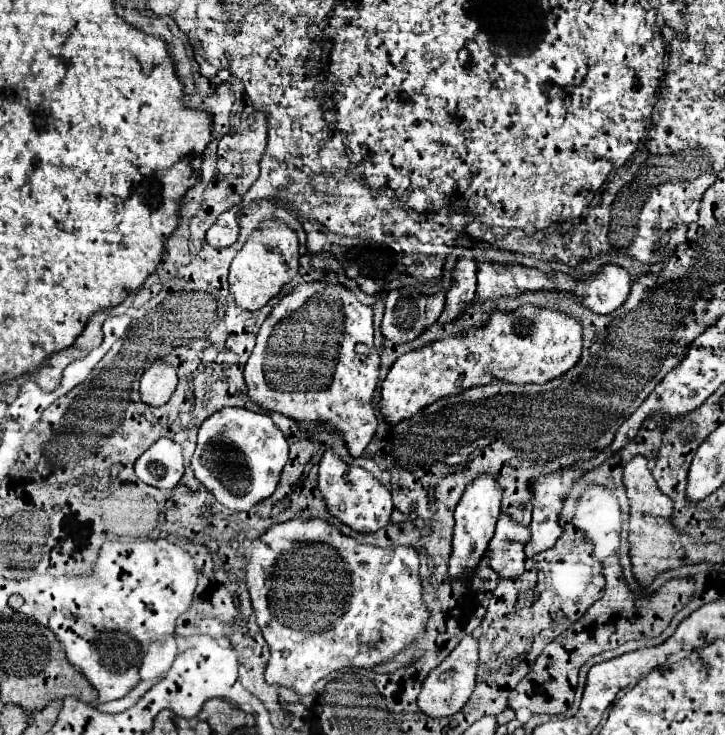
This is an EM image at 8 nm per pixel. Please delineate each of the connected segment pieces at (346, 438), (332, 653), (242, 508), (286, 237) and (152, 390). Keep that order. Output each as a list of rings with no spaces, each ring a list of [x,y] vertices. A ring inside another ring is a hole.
[[[325,274],[323,280],[319,282],[313,282],[313,284],[299,284],[291,294],[287,294],[285,298],[281,298],[281,302],[271,310],[271,314],[267,316],[267,320],[263,322],[259,334],[257,334],[257,344],[255,344],[255,350],[253,354],[249,356],[247,364],[245,364],[245,384],[247,384],[247,394],[249,398],[263,410],[267,412],[279,412],[287,418],[293,418],[299,428],[303,430],[317,430],[319,426],[323,428],[329,428],[333,432],[337,432],[339,436],[343,436],[343,442],[345,446],[349,448],[349,454],[351,456],[361,456],[365,446],[371,442],[373,434],[375,434],[375,426],[377,426],[377,420],[375,420],[375,412],[373,412],[373,404],[371,404],[371,398],[373,398],[373,392],[375,392],[375,386],[377,386],[377,380],[379,380],[379,354],[373,346],[373,310],[365,304],[361,304],[355,294],[351,294],[351,290],[347,290],[345,286],[341,286],[337,282],[337,278],[333,274]],[[359,346],[367,346],[369,354],[361,354],[357,352]]]
[[[295,516],[289,522],[275,524],[271,526],[261,538],[253,542],[253,552],[251,560],[247,564],[247,584],[249,584],[249,594],[253,602],[253,610],[257,614],[257,624],[261,626],[263,638],[267,640],[271,648],[271,658],[265,670],[265,680],[269,684],[281,684],[287,688],[293,688],[299,694],[311,694],[313,684],[321,678],[325,678],[329,672],[345,668],[345,666],[359,666],[359,668],[373,668],[375,664],[395,656],[401,652],[405,646],[409,646],[423,630],[427,622],[427,606],[421,600],[421,580],[419,580],[419,558],[413,548],[377,548],[377,546],[365,546],[355,542],[349,536],[343,536],[335,526],[323,522],[323,520],[307,520],[303,522],[301,516]]]
[[[223,408],[201,424],[191,470],[219,504],[233,512],[247,512],[275,492],[287,458],[287,440],[267,414],[245,408]]]
[[[267,220],[263,222],[263,228],[251,234],[243,250],[231,262],[231,270],[229,270],[231,296],[241,310],[257,312],[273,296],[277,296],[287,282],[295,278],[297,268],[299,268],[297,234],[279,220]]]
[[[153,362],[141,378],[141,400],[149,406],[163,406],[171,400],[177,388],[177,372],[173,366]]]

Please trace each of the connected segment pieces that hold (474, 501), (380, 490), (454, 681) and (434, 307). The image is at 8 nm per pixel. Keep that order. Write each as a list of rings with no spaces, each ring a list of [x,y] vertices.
[[[491,474],[477,476],[465,490],[461,502],[455,508],[455,528],[453,528],[453,550],[449,558],[449,578],[471,576],[483,558],[491,536],[495,534],[495,524],[501,512],[501,488]]]
[[[325,452],[321,464],[319,464],[319,492],[323,494],[323,500],[327,504],[327,512],[333,514],[339,522],[347,524],[355,532],[377,532],[383,526],[389,524],[393,502],[391,492],[383,488],[367,470],[359,466],[347,466],[339,456],[333,452]]]
[[[473,636],[463,638],[457,648],[435,668],[429,672],[429,676],[423,680],[423,688],[417,696],[417,706],[423,714],[431,718],[443,718],[457,714],[463,704],[469,700],[471,692],[475,690],[475,670],[477,670],[477,660],[479,660],[479,642]]]
[[[389,292],[385,300],[385,318],[381,332],[395,344],[415,340],[425,328],[437,322],[437,316],[445,308],[445,296],[421,296],[421,294],[399,294]]]

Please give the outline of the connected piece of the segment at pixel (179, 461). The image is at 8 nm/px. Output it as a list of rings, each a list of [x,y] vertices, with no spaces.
[[[169,438],[151,444],[135,462],[137,478],[155,488],[175,488],[183,472],[183,448]]]

